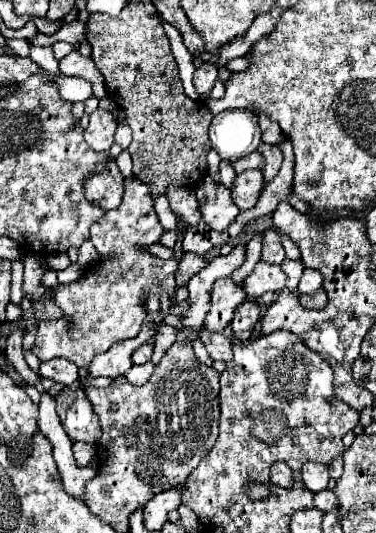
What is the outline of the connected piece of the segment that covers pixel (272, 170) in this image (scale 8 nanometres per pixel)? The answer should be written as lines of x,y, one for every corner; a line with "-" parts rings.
261,144
259,148
261,148
263,156
265,156
265,168
261,170
263,172
263,180
265,180
265,184
269,184
277,176
279,168
281,168
283,154
281,154
281,150
275,144

